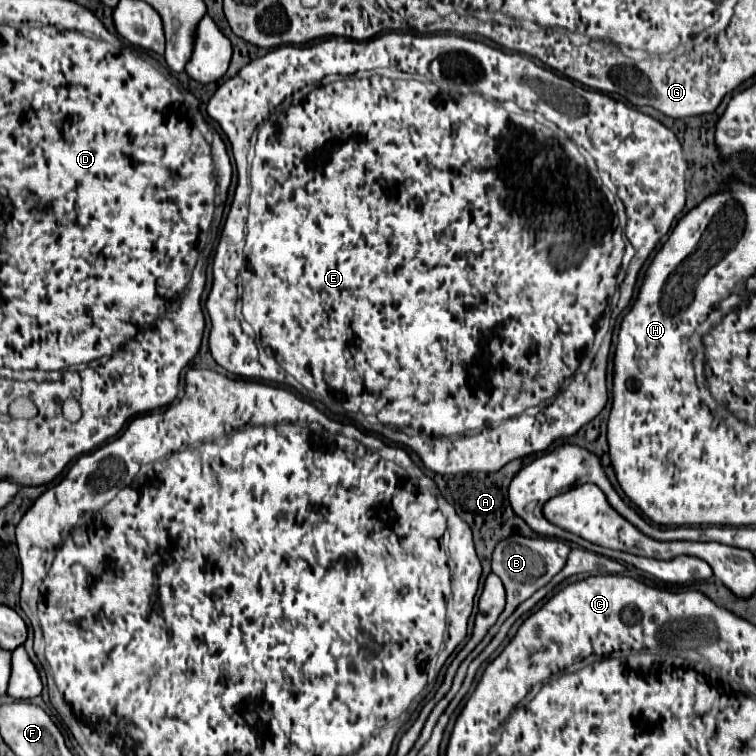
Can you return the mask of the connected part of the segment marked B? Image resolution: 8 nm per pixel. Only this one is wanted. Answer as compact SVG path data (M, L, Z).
M513 534L505 540L501 540L493 552L493 558L491 558L491 570L501 578L503 586L505 586L505 592L507 592L507 606L505 610L501 612L497 624L487 632L485 640L481 642L481 646L485 646L489 642L489 638L495 636L495 632L499 630L499 626L505 622L505 618L521 604L525 602L535 590L539 590L541 586L545 586L561 568L563 564L567 562L567 552L571 548L561 542L561 540L549 540L549 538L527 538L527 536L521 536L521 534Z

